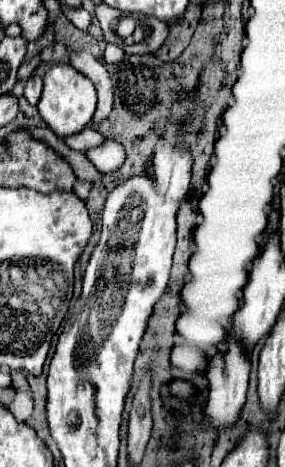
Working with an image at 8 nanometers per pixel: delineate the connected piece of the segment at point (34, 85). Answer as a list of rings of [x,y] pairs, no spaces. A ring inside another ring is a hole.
[[[33,76],[27,80],[27,86],[25,86],[25,98],[31,106],[37,106],[39,98],[41,98],[41,90],[43,90],[43,82],[41,82],[41,76]]]

